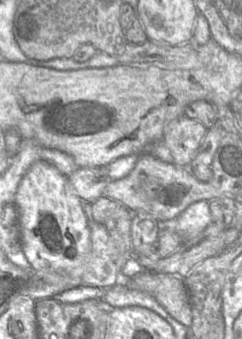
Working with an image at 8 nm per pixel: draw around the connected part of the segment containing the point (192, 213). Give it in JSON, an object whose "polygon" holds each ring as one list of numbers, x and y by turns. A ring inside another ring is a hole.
{"polygon":[[209,201,189,204,175,219,162,222,162,227,173,228,183,241,199,235,212,222]]}

